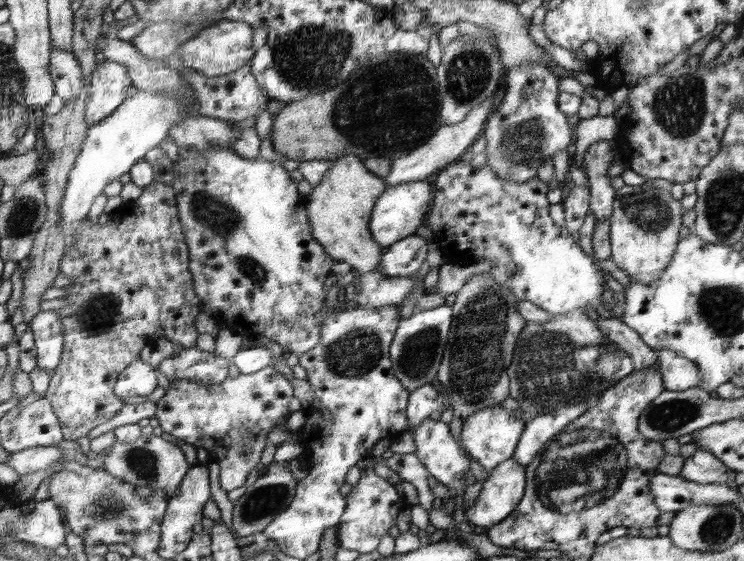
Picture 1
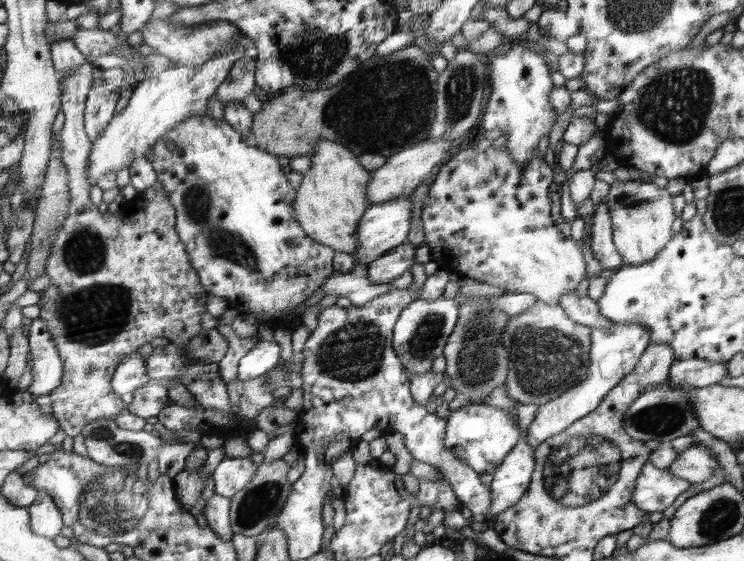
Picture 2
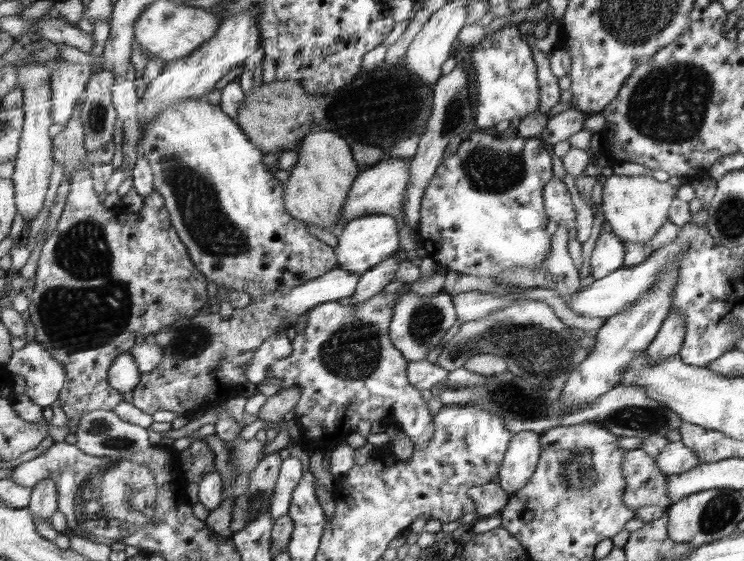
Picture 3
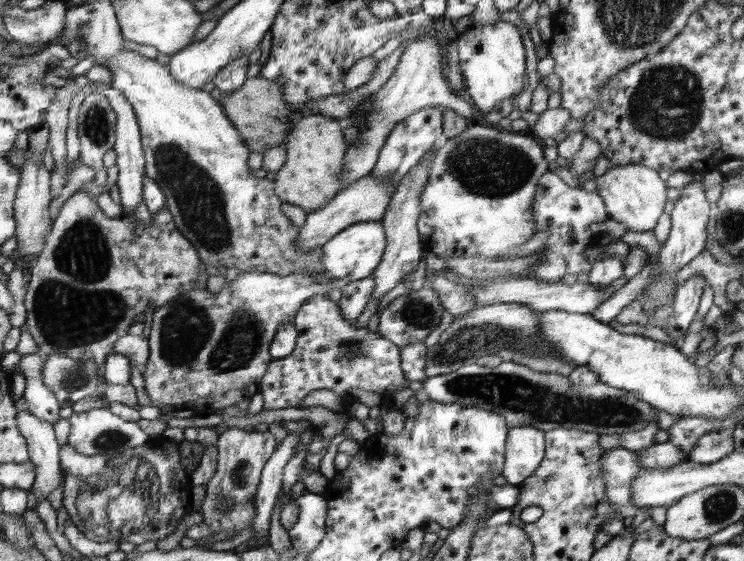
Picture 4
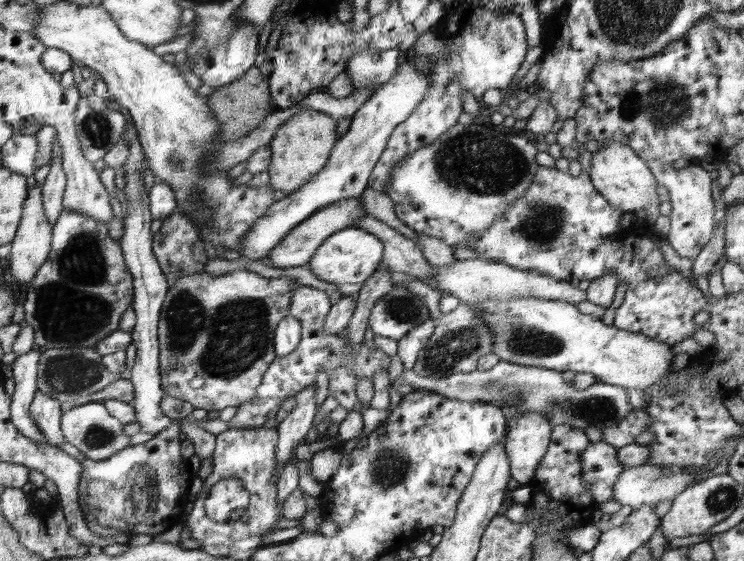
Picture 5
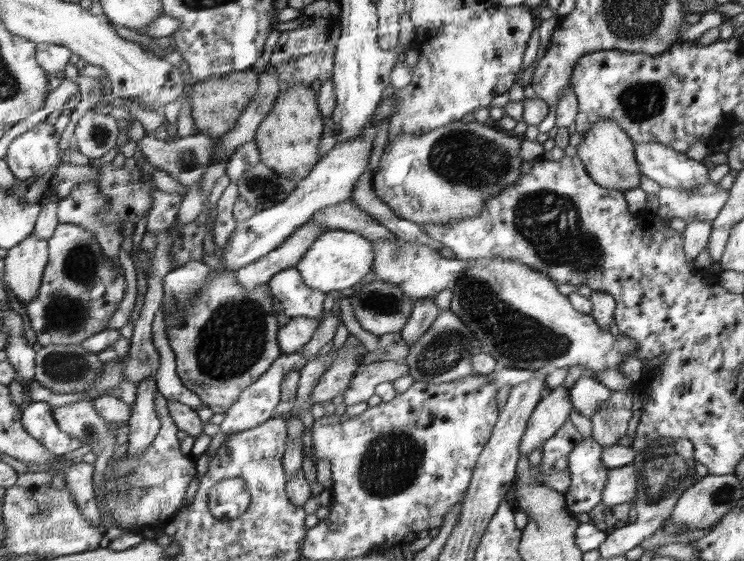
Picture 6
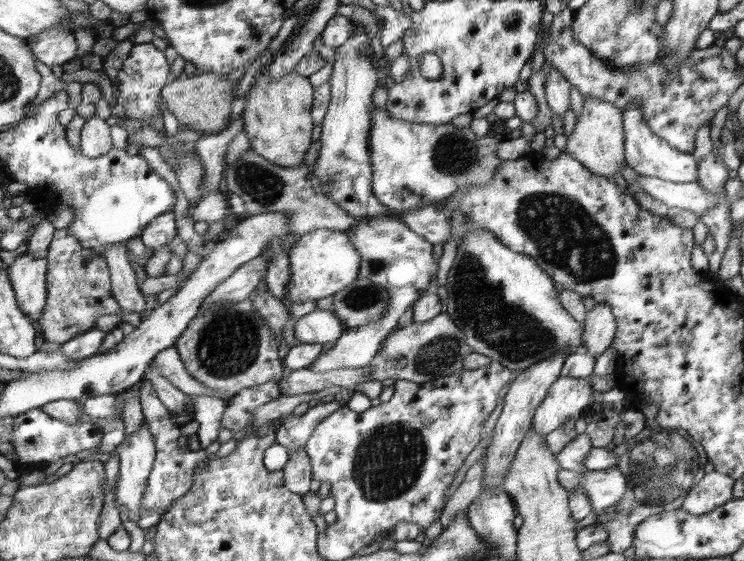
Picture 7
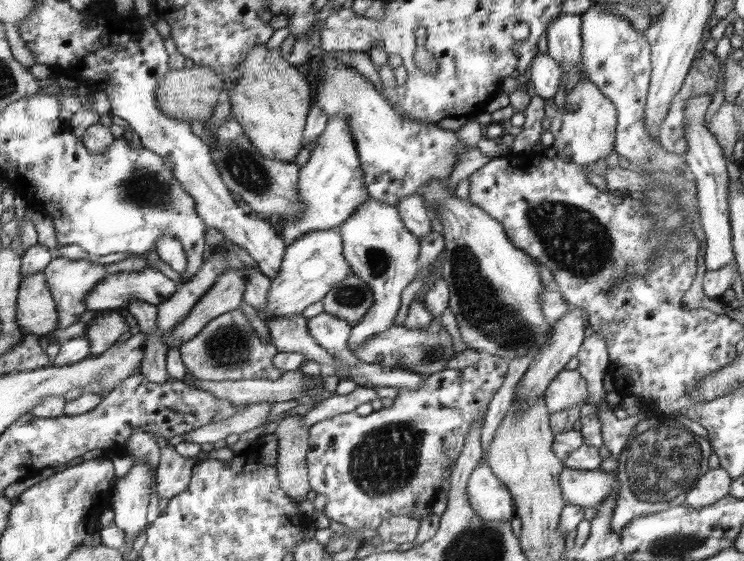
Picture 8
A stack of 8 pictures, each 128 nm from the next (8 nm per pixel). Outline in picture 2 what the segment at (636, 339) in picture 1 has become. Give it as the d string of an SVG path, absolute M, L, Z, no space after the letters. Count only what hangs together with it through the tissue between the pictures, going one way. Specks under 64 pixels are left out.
M569 290L559 299L562 302L561 307L566 310L572 320L590 328L608 328L616 323L608 320L606 316L602 316L598 304L591 300L588 295L580 296L576 291Z

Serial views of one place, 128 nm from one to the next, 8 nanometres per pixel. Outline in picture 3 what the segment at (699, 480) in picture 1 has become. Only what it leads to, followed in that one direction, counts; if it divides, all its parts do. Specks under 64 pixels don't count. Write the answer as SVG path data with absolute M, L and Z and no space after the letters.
M682 441L668 443L660 455L655 457L656 464L659 465L662 472L670 474L680 474L700 465L700 456Z

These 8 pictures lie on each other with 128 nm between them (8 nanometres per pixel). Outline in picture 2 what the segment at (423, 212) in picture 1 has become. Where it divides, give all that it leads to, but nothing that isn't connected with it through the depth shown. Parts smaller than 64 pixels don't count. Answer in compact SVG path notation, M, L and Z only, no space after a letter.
M410 195L406 198L394 198L388 202L371 204L364 211L364 216L360 219L359 226L356 227L356 247L354 247L353 256L356 265L374 262L394 248L400 247L400 244L408 242L413 208L409 197Z

